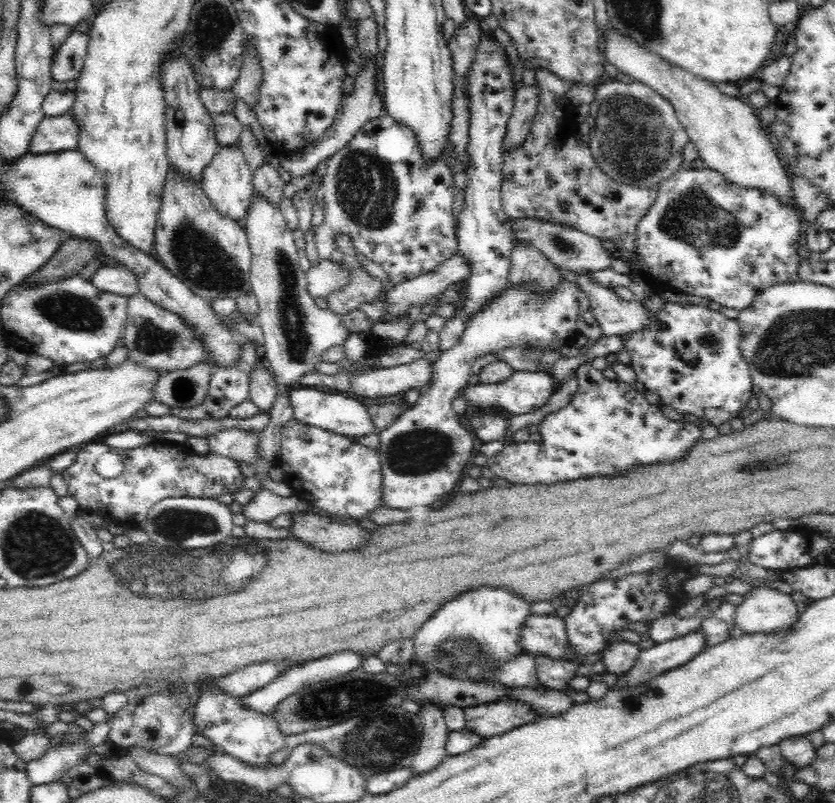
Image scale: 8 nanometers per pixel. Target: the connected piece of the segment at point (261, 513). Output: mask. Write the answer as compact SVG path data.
M268 490L256 491L256 498L250 504L246 504L242 514L248 522L266 523L282 513L305 512L309 505L308 501L298 500L298 497L293 495L281 497Z

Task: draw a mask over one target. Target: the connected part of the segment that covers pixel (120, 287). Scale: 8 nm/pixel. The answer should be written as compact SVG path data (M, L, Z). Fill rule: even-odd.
M101 265L89 278L94 287L102 292L117 293L118 296L131 297L137 293L136 277L123 266L108 267Z

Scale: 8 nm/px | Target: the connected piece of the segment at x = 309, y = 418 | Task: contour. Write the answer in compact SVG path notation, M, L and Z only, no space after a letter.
M293 385L286 392L293 419L310 426L317 426L327 431L334 431L339 435L358 438L373 432L370 419L366 414L366 402L354 396L328 389Z

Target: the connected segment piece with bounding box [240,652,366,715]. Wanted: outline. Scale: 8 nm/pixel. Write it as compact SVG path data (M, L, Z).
M338 652L338 654L332 654L326 658L320 658L310 660L309 662L300 664L298 666L289 666L286 670L283 670L278 676L275 676L262 688L257 688L254 692L246 694L246 696L240 697L240 703L246 705L250 709L254 709L262 714L272 713L281 701L286 700L288 696L296 694L300 688L306 686L312 686L318 682L326 682L333 678L348 674L353 670L358 669L362 660L366 657L356 656L354 652Z

